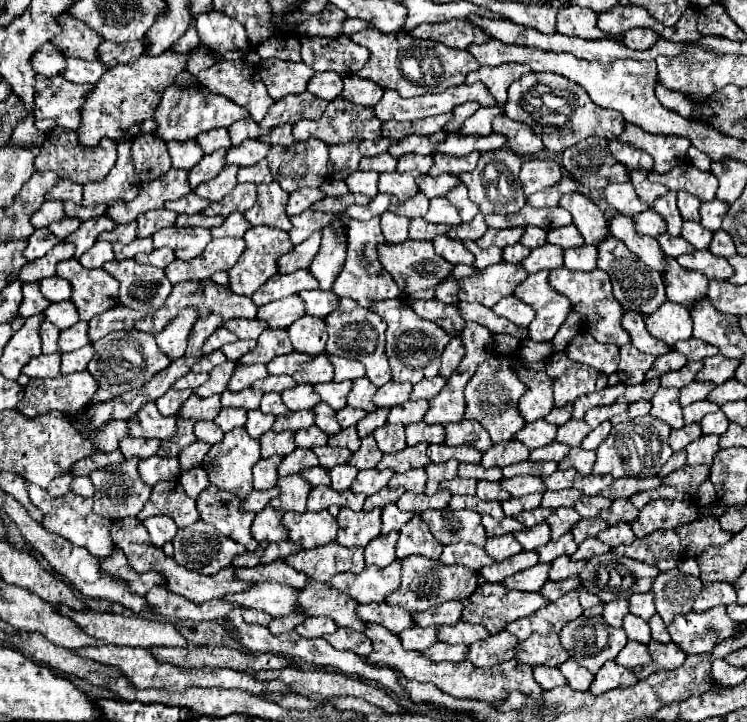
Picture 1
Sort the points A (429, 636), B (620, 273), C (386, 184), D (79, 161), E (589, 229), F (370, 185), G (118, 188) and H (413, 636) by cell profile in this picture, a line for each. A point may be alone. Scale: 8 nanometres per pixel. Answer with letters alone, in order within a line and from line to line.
A H
B
C
D
E
F
G

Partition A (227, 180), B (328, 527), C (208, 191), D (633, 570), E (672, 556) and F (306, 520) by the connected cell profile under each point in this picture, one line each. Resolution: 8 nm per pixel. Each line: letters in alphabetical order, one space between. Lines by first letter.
A C
B F
D
E

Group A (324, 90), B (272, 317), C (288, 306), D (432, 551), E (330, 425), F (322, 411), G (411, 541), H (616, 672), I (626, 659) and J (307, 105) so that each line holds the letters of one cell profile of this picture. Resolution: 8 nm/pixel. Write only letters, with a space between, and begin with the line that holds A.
A
B C
D G
E F
H
I
J

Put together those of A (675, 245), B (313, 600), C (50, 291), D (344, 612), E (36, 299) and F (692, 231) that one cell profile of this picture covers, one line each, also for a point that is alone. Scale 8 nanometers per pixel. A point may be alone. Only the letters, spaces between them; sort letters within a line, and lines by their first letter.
A
B D
C
E
F

